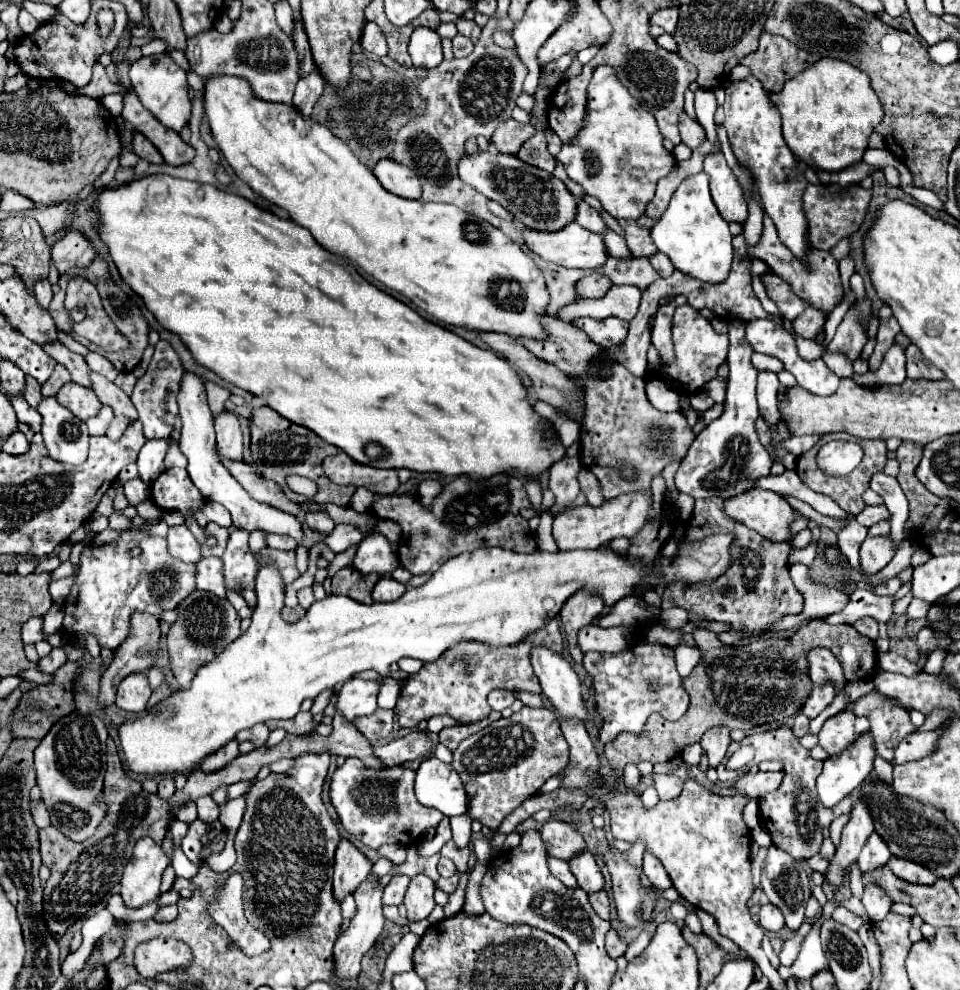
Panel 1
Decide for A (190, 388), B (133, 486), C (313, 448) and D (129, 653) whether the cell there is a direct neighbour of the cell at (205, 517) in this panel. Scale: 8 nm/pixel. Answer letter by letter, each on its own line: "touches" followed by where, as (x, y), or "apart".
A: touches (225, 508)
B: apart
C: apart
D: apart

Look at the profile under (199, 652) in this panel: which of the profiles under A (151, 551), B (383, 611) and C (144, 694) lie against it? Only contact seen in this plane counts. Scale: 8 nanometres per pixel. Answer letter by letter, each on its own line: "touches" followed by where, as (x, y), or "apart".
A: touches (184, 598)
B: touches (209, 661)
C: apart

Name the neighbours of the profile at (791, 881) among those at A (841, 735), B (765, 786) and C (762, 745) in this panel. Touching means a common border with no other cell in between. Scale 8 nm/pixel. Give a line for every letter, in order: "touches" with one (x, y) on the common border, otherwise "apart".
A: apart
B: apart
C: touches (788, 853)

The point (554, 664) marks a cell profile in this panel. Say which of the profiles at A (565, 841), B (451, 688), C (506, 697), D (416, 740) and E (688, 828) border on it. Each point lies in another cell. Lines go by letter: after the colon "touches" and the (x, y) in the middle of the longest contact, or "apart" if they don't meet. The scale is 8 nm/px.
A: apart
B: touches (531, 663)
C: apart
D: apart
E: touches (574, 719)

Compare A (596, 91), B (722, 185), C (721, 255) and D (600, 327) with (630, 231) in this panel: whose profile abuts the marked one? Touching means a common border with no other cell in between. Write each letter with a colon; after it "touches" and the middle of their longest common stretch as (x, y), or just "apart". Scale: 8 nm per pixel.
A: touches (626, 218)
B: apart
C: touches (653, 241)
D: apart

